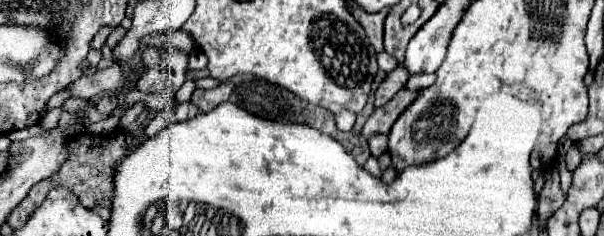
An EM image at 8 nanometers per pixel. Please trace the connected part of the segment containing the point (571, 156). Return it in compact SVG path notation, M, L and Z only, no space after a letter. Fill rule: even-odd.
M571 147L571 149L565 153L565 167L567 167L569 171L575 171L575 167L579 167L579 163L581 163L581 153L579 153L577 147Z

